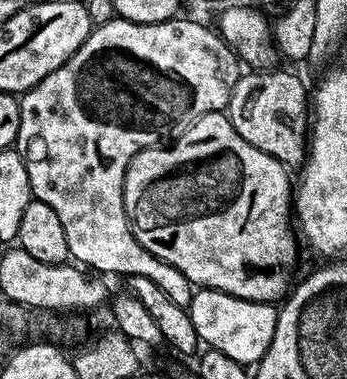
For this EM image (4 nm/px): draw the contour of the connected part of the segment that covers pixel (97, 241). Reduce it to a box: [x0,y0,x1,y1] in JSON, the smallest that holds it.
[16,16,240,307]

